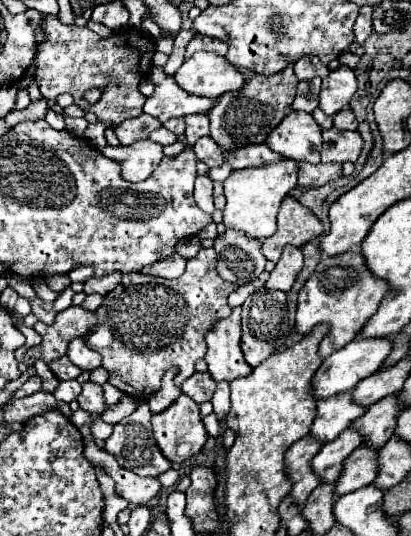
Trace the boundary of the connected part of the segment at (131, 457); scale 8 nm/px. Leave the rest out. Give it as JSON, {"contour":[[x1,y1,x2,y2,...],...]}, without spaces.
{"contour":[[142,403,132,415,128,415,126,419,122,419,120,423,114,425,114,433,106,439,106,451,108,451,110,455,114,455,116,461,118,461,122,467,130,469,130,471,134,471,134,473,138,473,138,475,158,477,160,473,164,473,164,471,170,469,170,461,168,461,166,457,162,457,162,451,160,451,160,447,156,445,156,441,154,441,154,437,152,437,150,417,152,417,152,413,150,413,148,405]]}

